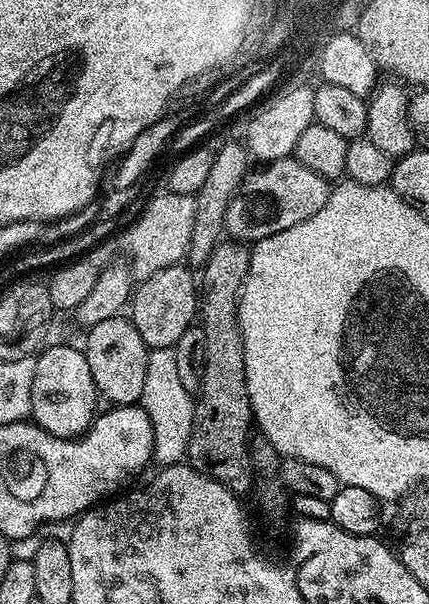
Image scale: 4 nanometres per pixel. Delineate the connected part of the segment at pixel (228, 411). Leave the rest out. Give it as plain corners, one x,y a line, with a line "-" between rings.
223,241
213,249
201,268
201,326
205,333
205,365
203,378
195,399
193,433
189,437
186,462
213,481
225,485
234,494
246,496
255,482
251,464
251,444
249,436
253,431
253,416
249,389
245,381
245,361
243,360
243,331
239,328
239,296
243,293
243,282
249,273
250,250
239,241

